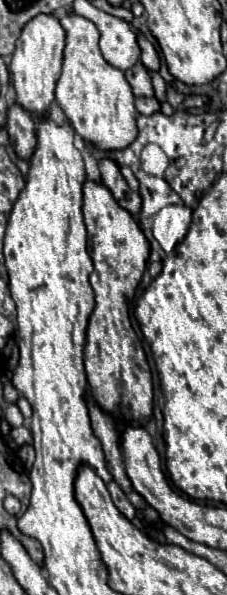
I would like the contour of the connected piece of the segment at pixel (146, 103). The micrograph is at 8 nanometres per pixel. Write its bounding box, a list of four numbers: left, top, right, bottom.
[136,96,160,116]

